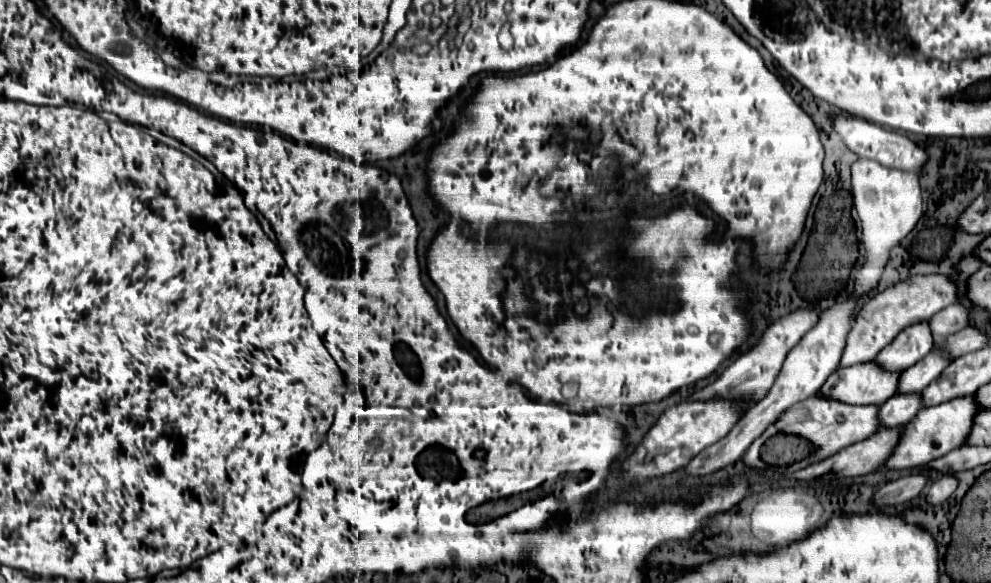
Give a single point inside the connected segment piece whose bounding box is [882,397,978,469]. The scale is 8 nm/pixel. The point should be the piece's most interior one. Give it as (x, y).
(933, 432)

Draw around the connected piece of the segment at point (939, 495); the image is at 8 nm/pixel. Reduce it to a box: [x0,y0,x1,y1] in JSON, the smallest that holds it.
[926,475,958,505]

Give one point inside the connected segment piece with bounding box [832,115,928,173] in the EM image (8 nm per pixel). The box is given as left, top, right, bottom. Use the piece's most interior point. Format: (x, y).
(868, 140)

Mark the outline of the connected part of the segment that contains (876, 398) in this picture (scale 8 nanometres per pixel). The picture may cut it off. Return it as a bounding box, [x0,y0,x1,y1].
[818,361,898,405]

